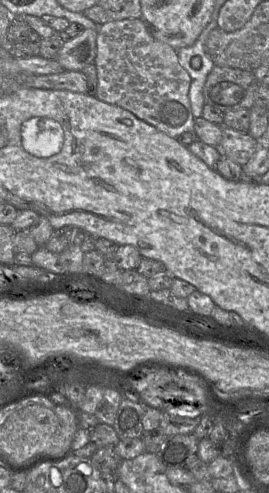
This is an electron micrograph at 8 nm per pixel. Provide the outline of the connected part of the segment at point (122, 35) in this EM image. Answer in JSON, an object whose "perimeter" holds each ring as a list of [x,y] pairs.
{"perimeter":[[[141,18],[98,25],[93,63],[97,69],[99,100],[129,110],[170,137],[195,132],[189,98],[191,77],[180,64],[176,49],[156,40]]]}

